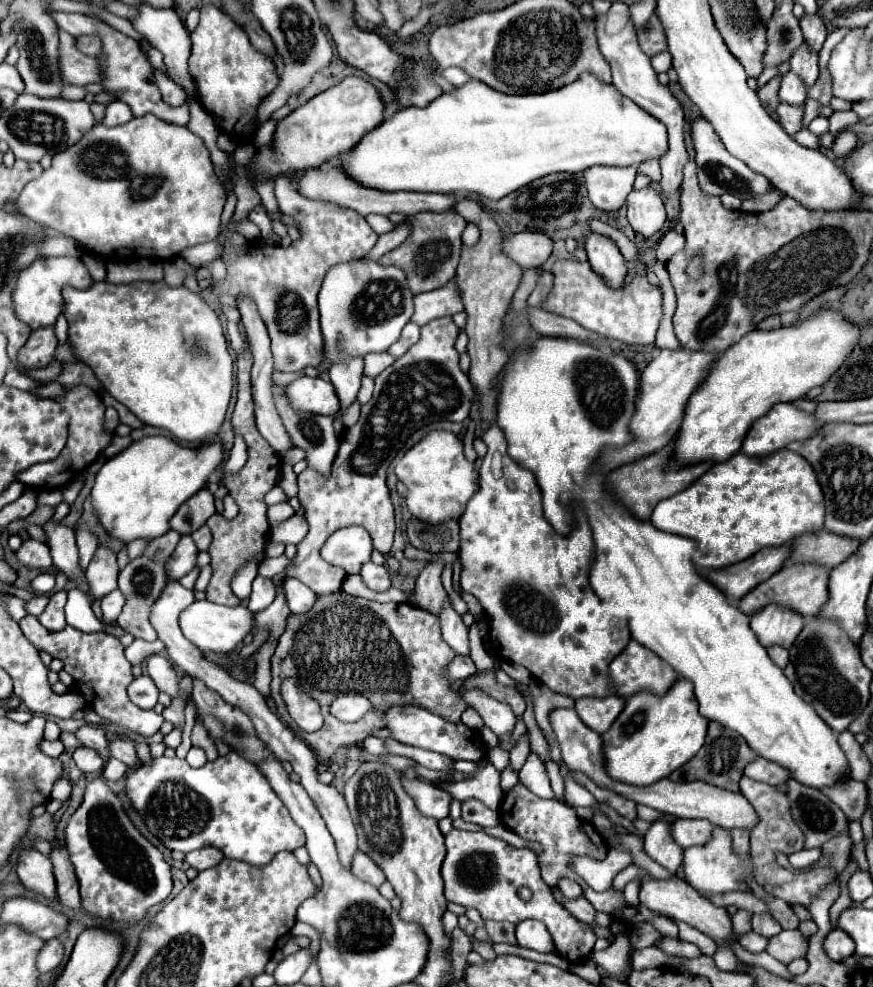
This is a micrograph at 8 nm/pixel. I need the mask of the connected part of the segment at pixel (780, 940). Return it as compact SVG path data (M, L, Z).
M797 929L795 931L781 931L779 935L771 937L767 943L767 953L775 959L781 959L783 963L789 963L791 959L803 959L807 955L807 937L803 937Z

